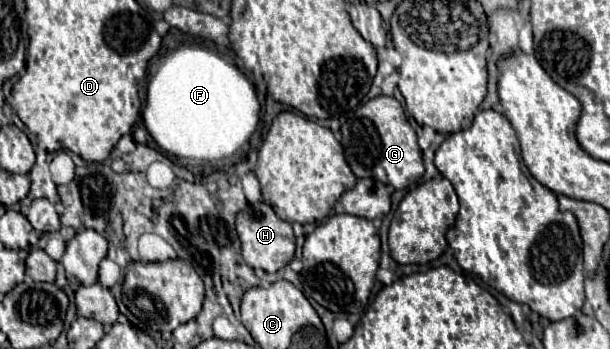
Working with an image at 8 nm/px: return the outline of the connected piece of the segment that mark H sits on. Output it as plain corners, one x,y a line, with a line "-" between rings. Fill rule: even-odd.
260,201
248,205
244,211
236,215
236,231
242,245
242,257
252,269
264,269
266,273
276,273
284,265
288,265
294,257
294,233
288,221
282,221
274,209

